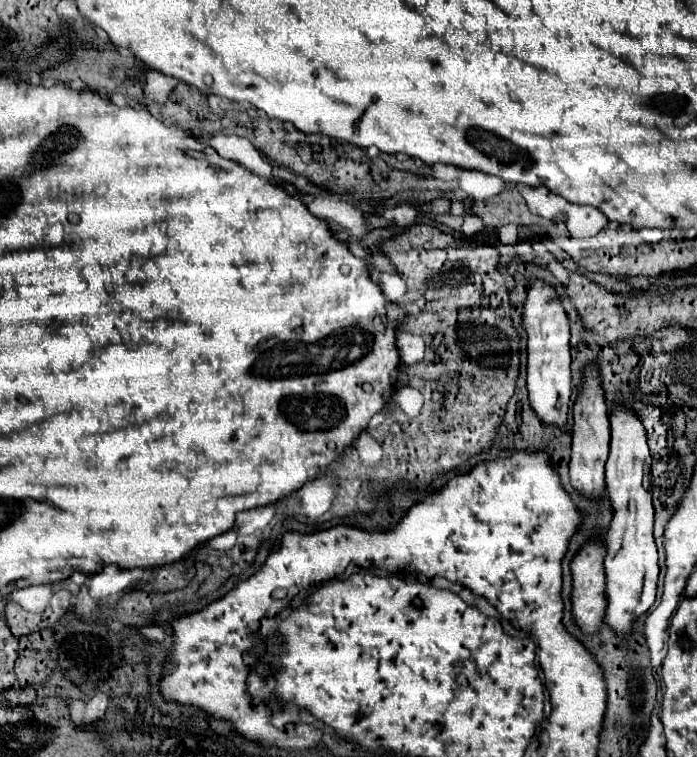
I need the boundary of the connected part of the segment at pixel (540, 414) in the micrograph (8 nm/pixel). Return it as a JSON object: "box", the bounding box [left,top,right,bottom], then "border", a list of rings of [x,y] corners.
{"box":[523,281,571,431],"border":[[[533,281],[523,305],[523,325],[529,335],[529,363],[527,363],[527,391],[529,405],[537,419],[545,425],[565,431],[571,387],[571,353],[569,353],[569,319],[563,311],[561,299],[553,287],[543,281]]]}

